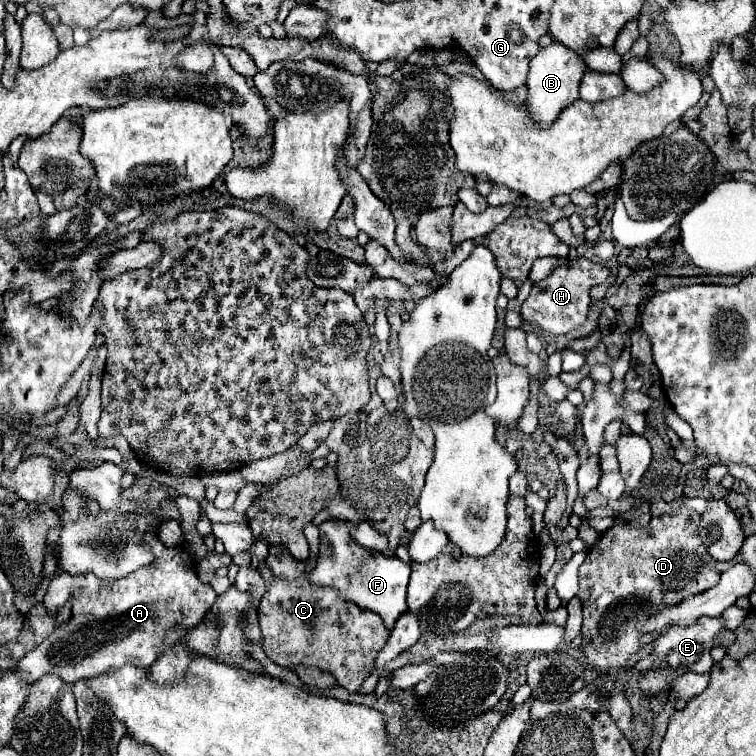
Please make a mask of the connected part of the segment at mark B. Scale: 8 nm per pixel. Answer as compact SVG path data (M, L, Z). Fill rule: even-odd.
M553 41L551 45L541 47L541 51L531 59L531 71L527 75L527 99L523 103L531 119L537 121L537 125L551 125L565 107L579 99L579 83L585 73L587 65L583 59L565 45Z

